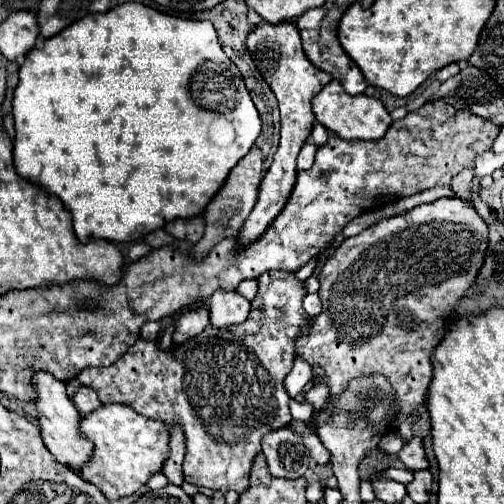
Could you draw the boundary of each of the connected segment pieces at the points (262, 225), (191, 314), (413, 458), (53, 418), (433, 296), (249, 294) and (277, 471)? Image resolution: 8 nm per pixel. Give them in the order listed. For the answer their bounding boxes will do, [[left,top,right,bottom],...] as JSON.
[[237,21,333,251],[173,307,209,345],[399,437,429,471],[33,371,95,473],[297,197,487,425],[237,279,257,301],[261,427,309,479]]

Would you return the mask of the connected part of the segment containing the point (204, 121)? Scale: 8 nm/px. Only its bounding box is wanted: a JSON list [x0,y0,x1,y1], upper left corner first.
[13,3,261,243]

